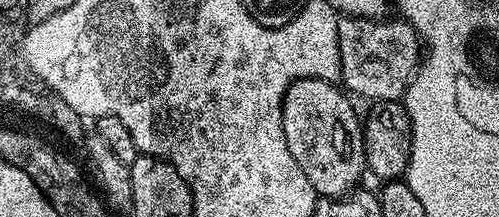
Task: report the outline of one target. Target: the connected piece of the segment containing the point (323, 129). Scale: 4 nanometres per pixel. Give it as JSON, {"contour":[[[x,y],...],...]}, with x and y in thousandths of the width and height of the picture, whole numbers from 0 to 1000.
{"contour":[[[595,359],[573,415],[565,465],[569,645],[577,645],[577,700],[585,700],[593,756],[609,774],[609,811],[617,811],[629,889],[647,912],[683,912],[703,889],[723,843],[717,834],[725,797],[731,806],[737,783],[721,525],[717,544],[699,470],[703,456],[677,406],[647,359]]]}

